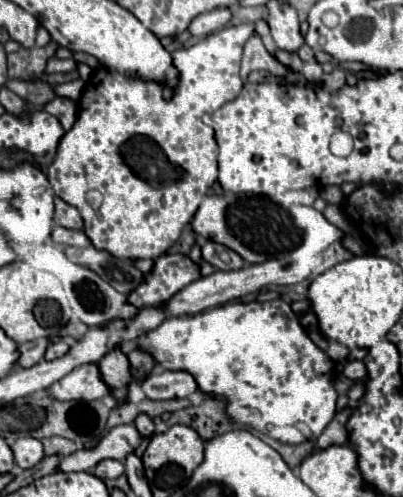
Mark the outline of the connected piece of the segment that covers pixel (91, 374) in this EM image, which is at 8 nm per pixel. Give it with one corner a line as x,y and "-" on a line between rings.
83,364
51,384
51,392
57,400
101,400
109,396
109,386
101,378
97,364

